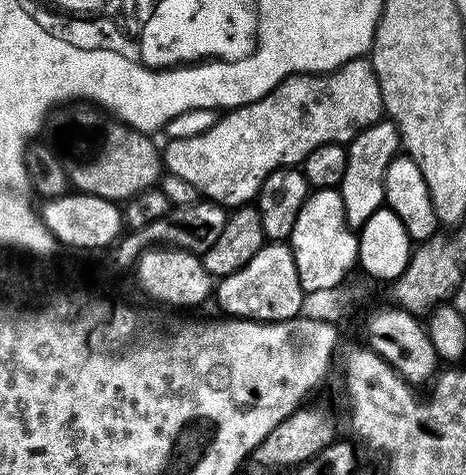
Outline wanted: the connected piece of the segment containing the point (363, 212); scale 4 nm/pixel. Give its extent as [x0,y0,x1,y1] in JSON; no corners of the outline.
[338,118,401,230]

